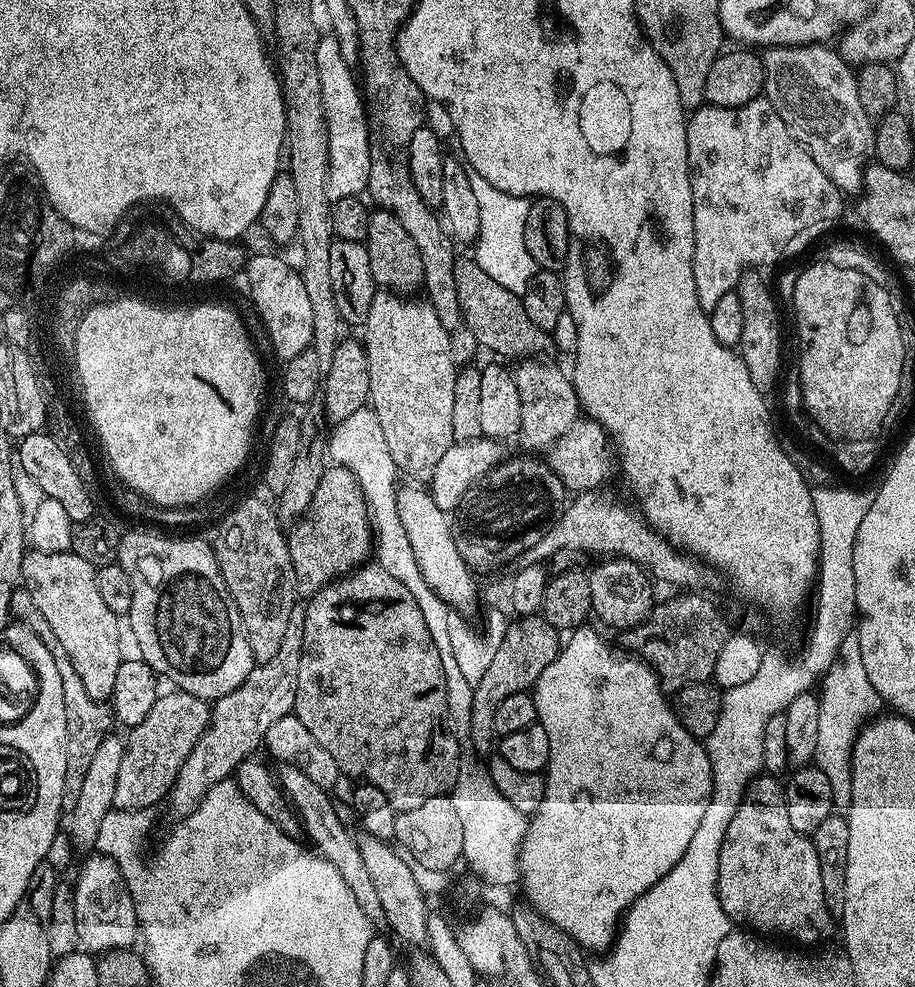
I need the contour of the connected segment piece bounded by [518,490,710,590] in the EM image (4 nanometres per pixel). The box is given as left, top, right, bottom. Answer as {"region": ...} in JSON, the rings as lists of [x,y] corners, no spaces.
{"region":[[[604,490],[582,492],[573,495],[570,503],[560,513],[559,518],[554,521],[548,532],[542,534],[542,538],[538,538],[538,542],[534,542],[534,546],[530,546],[530,550],[526,550],[519,556],[519,563],[521,565],[544,564],[554,553],[563,548],[578,550],[581,554],[604,552],[600,554],[611,554],[616,558],[632,560],[639,568],[643,568],[653,581],[661,580],[664,584],[673,584],[676,590],[704,590],[704,587],[708,584],[709,565],[677,548],[661,532],[657,532],[635,507],[632,508],[627,508],[622,501],[615,500],[612,496],[607,496]]]}

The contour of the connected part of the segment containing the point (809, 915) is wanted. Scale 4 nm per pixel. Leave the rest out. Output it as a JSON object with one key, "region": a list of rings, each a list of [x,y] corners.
{"region":[[[761,774],[748,782],[742,802],[738,806],[738,810],[734,810],[734,818],[730,818],[730,826],[726,826],[726,836],[718,854],[716,893],[720,899],[722,910],[728,915],[728,919],[737,925],[747,926],[756,934],[768,934],[764,932],[772,931],[776,936],[785,936],[786,939],[797,940],[800,944],[816,944],[832,928],[832,912],[828,909],[830,897],[824,892],[824,887],[822,886],[822,870],[820,869],[818,854],[814,850],[811,839],[801,834],[798,830],[794,830],[794,825],[790,823],[790,814],[786,814],[786,806],[788,804],[784,801],[785,789],[782,787],[781,781],[779,784],[776,780],[779,779],[775,775]]]}

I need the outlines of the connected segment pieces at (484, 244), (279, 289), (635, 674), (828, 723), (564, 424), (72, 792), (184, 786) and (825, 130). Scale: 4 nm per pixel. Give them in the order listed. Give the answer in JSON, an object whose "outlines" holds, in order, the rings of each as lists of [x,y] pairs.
{"outlines":[[[[469,171],[470,187],[478,197],[480,215],[480,233],[474,245],[474,259],[494,282],[506,286],[514,295],[523,297],[526,286],[530,286],[530,278],[534,278],[537,266],[534,258],[530,258],[530,250],[526,250],[526,214],[530,214],[532,200],[527,196],[511,196],[486,182],[482,174]]],[[[260,252],[247,257],[242,276],[248,279],[248,296],[268,331],[268,340],[280,362],[293,360],[298,354],[309,351],[314,338],[314,313],[299,271],[280,256]]],[[[581,626],[575,629],[563,641],[559,659],[564,660],[564,693],[561,694],[560,708],[564,711],[564,736],[556,736],[550,746],[550,758],[544,776],[544,797],[536,813],[528,821],[528,829],[524,841],[520,843],[520,880],[524,883],[523,899],[537,908],[554,926],[566,930],[570,938],[574,938],[581,949],[593,948],[596,954],[611,948],[613,940],[622,923],[622,917],[629,906],[634,903],[654,882],[658,882],[676,865],[678,858],[686,854],[686,846],[690,846],[690,838],[698,830],[698,822],[702,822],[702,814],[706,814],[708,799],[712,796],[712,763],[708,757],[707,747],[697,737],[691,736],[678,722],[676,709],[664,695],[665,689],[649,664],[632,654],[620,656],[619,647],[611,648],[594,629]]],[[[856,676],[856,692],[840,692],[840,708],[824,708],[824,724],[818,724],[817,745],[813,765],[829,779],[833,796],[836,792],[852,792],[852,748],[860,729],[882,708],[880,695],[865,676]]],[[[526,358],[513,371],[522,405],[521,435],[530,445],[541,450],[550,448],[580,416],[577,392],[569,375],[548,362],[540,358]]],[[[20,586],[12,593],[11,615],[17,621],[26,623],[32,627],[34,634],[42,638],[46,650],[54,658],[54,666],[58,666],[58,675],[62,677],[62,698],[66,702],[66,782],[64,783],[64,797],[62,798],[62,809],[70,810],[74,802],[78,802],[78,794],[82,794],[82,778],[86,774],[86,766],[90,766],[90,758],[98,750],[106,736],[113,735],[114,717],[111,707],[107,703],[90,698],[86,694],[86,686],[82,686],[82,678],[78,678],[78,670],[70,662],[66,650],[62,650],[62,642],[54,638],[54,630],[46,626],[46,618],[38,614],[38,606],[34,606],[34,598],[28,593],[28,589]]],[[[296,606],[290,614],[286,638],[282,638],[278,654],[257,663],[250,670],[246,682],[238,686],[238,690],[230,690],[230,694],[211,705],[208,728],[202,738],[194,742],[194,750],[186,754],[186,762],[182,762],[182,770],[177,774],[176,783],[166,797],[166,805],[176,818],[189,816],[215,784],[229,779],[255,753],[252,751],[263,745],[266,730],[270,730],[278,718],[289,715],[295,709],[303,633],[304,608]]],[[[823,43],[804,44],[801,48],[782,48],[772,46],[763,53],[764,61],[764,91],[763,95],[774,106],[778,118],[786,122],[786,130],[794,139],[804,147],[822,166],[822,174],[834,182],[841,193],[859,193],[864,186],[864,169],[873,159],[874,131],[873,117],[862,110],[862,102],[858,102],[858,86],[856,85],[856,72],[853,65],[846,63],[839,51],[832,52]]]]}

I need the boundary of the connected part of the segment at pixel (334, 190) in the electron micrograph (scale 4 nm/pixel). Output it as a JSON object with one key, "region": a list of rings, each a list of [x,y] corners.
{"region":[[[321,35],[316,57],[318,82],[322,82],[322,110],[326,114],[326,130],[330,142],[326,194],[334,202],[351,196],[359,197],[367,189],[370,170],[374,163],[372,140],[368,137],[370,116],[366,111],[362,88],[353,65],[348,64],[346,58],[342,58],[342,50],[335,36]]]}

